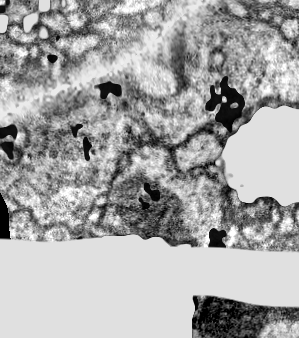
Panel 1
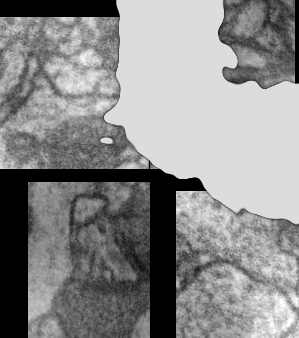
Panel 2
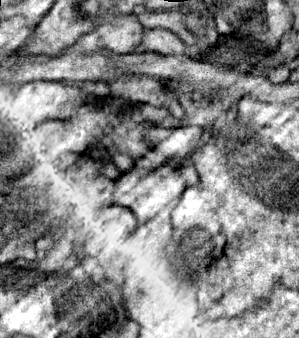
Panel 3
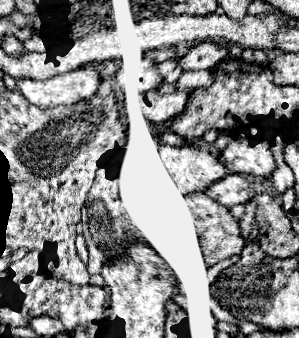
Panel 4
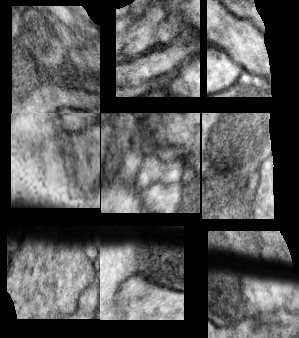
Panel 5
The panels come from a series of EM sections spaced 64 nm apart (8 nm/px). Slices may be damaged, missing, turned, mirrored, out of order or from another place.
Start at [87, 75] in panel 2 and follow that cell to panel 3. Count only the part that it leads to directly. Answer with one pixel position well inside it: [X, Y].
[273, 117]

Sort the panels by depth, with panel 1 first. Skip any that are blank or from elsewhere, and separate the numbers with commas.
1, 4, 3, 5, 2

